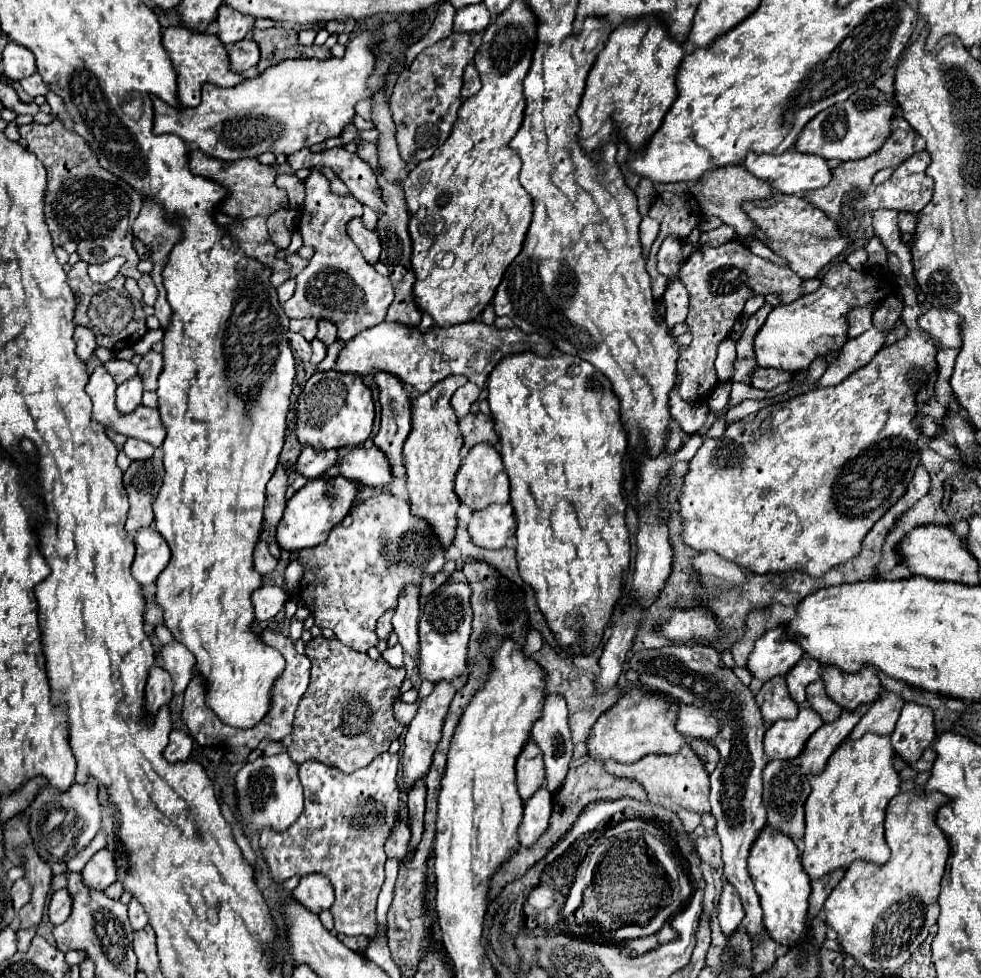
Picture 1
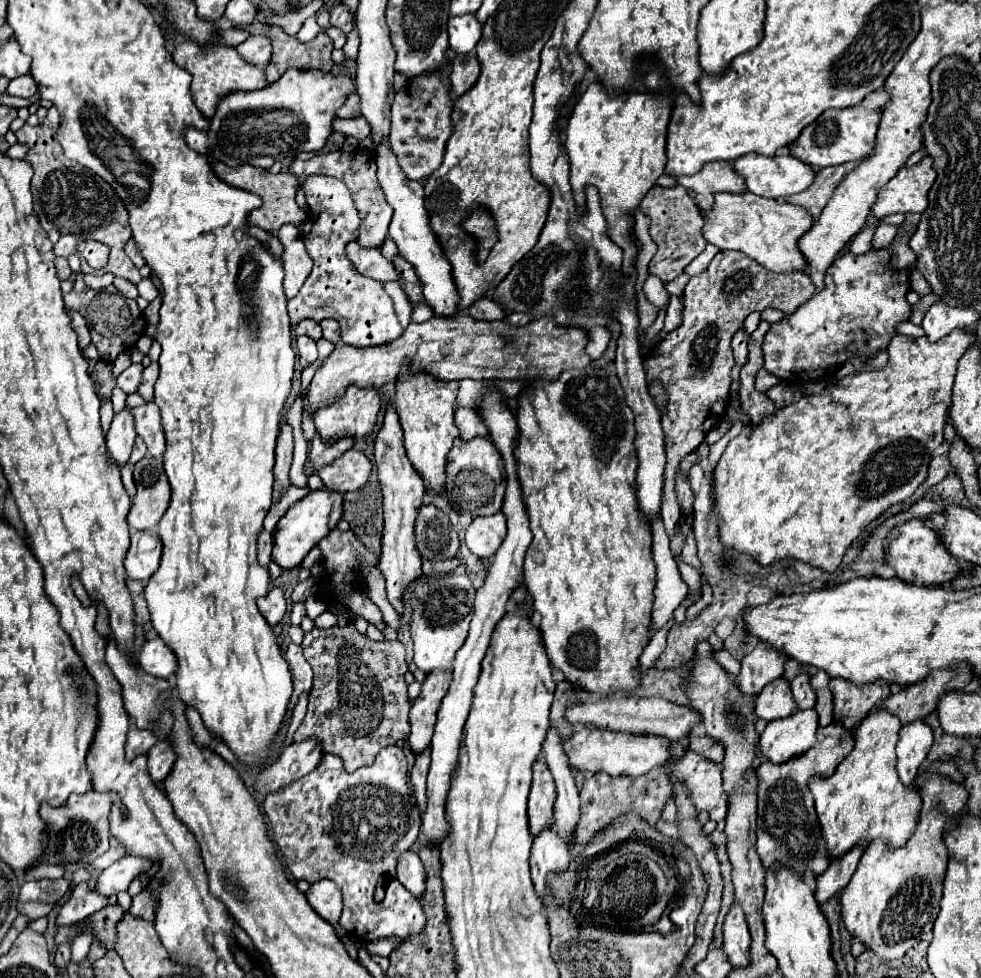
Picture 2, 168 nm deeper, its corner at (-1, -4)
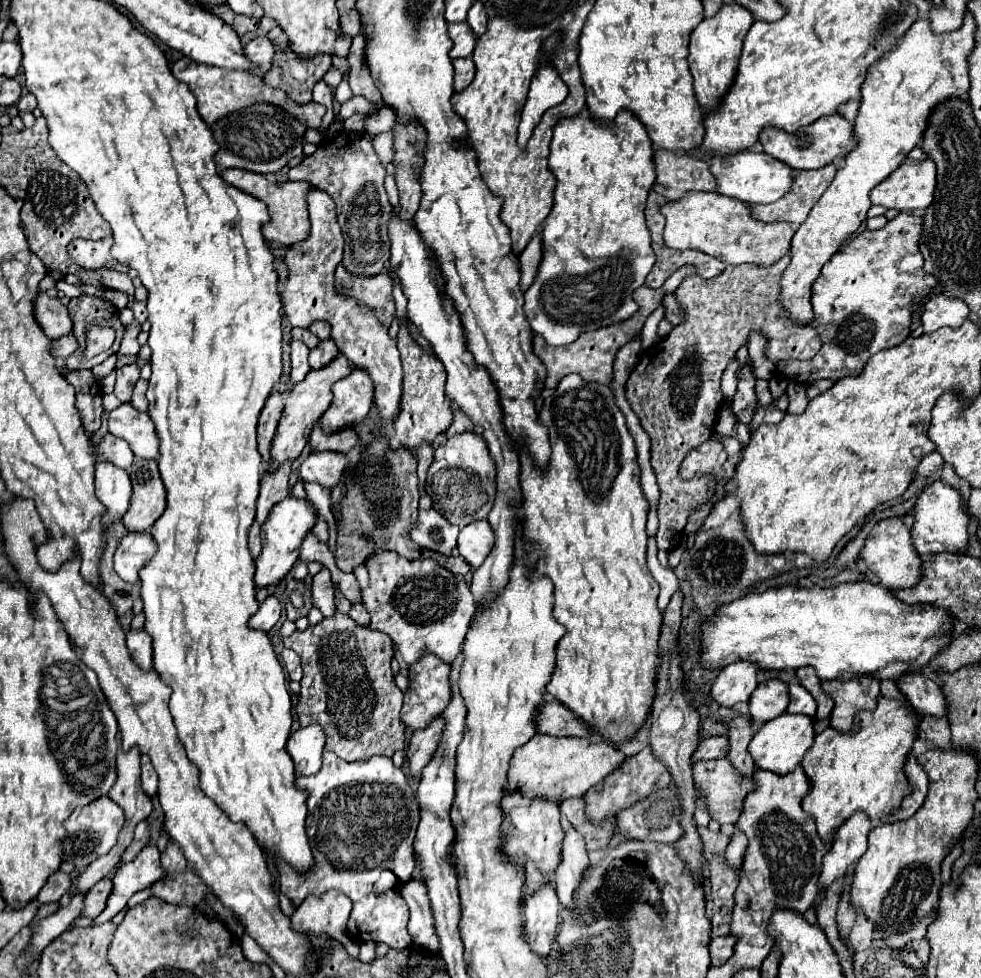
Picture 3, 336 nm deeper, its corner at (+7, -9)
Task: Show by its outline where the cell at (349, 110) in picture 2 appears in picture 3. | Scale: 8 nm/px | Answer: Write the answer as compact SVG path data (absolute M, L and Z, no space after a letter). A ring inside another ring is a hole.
M182 58L172 66L172 74L176 80L184 82L190 86L192 94L198 100L198 112L202 116L202 120L212 126L218 118L224 118L230 112L242 110L246 106L254 106L254 104L272 104L284 112L288 112L290 116L294 116L298 122L306 124L308 128L318 128L322 122L322 116L326 114L326 106L316 104L316 102L308 102L308 104L296 104L294 100L288 98L286 92L278 90L278 88L270 88L268 84L262 84L262 78L250 72L238 72L238 70L220 70L214 66L206 66L206 64L196 64L190 58Z

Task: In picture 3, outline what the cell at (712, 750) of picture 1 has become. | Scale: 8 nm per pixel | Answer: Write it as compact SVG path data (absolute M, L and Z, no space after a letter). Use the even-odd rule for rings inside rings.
M712 736L712 738L706 738L698 744L692 760L712 760L712 758L722 758L726 756L730 750L730 742L726 736Z

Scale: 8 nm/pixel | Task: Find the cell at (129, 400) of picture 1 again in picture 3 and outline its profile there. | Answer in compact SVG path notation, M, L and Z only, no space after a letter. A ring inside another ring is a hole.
M100 462L96 466L96 498L104 504L106 512L102 514L102 524L110 528L120 522L130 508L132 484L126 470L120 470L112 464Z

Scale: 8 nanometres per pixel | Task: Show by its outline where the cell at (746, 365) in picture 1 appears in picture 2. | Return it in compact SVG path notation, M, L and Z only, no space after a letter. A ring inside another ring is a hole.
M766 369L758 371L758 375L756 375L756 389L758 391L766 391L766 389L770 389L776 383L778 383L778 379L772 373L768 373Z

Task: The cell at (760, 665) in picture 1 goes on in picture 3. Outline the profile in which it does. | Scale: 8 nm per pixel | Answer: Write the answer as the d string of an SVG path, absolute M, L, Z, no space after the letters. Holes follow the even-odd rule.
M734 662L722 668L710 688L710 696L718 706L732 708L738 702L748 702L750 694L758 686L756 682L758 666L750 662Z

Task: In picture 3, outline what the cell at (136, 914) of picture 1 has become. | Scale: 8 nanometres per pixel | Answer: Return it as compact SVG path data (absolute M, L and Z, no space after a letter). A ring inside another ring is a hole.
M168 840L162 852L162 866L166 866L166 880L150 888L156 898L176 906L198 906L210 892L210 888L188 870L186 858L174 840Z

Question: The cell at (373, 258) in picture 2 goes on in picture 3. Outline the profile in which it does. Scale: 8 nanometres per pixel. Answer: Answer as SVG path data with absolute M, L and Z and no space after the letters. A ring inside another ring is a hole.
M340 264L334 276L334 288L338 294L354 298L362 306L368 306L378 322L390 328L394 320L394 298L392 280L386 272L374 278L354 278L354 274L346 274L344 266Z

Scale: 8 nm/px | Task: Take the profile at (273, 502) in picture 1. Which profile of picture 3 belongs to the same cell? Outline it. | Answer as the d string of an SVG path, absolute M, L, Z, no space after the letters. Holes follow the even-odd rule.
M272 390L270 398L266 400L266 404L260 412L260 418L258 418L258 452L262 456L264 470L268 470L268 466L270 466L270 442L276 434L282 406L284 406L282 394L278 390Z

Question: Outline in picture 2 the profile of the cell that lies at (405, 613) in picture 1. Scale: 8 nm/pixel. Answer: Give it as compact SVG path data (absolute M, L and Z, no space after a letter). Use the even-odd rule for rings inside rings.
M388 403L384 425L380 433L376 435L374 441L374 461L378 469L378 479L382 485L382 497L384 497L384 537L382 537L382 557L378 563L378 569L382 571L386 579L386 591L388 591L388 601L392 607L398 611L402 617L404 613L404 591L408 585L416 579L422 577L422 559L416 551L414 545L414 517L418 507L422 505L422 495L424 495L424 481L420 475L414 471L410 465L404 445L402 445L402 425L400 417L394 409L394 403Z

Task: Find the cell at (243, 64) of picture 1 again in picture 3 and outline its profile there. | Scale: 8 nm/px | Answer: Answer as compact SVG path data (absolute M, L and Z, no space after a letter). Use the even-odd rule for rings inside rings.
M256 36L252 38L246 46L244 46L244 54L246 58L250 58L254 64L258 64L262 70L272 66L272 58L274 58L276 46L272 40L264 38L264 36Z

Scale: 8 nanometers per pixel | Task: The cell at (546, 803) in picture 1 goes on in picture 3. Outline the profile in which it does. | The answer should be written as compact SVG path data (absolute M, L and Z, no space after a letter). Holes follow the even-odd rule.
M554 882L540 886L524 906L524 936L532 952L546 956L550 952L552 936L558 928L562 906L554 894Z

